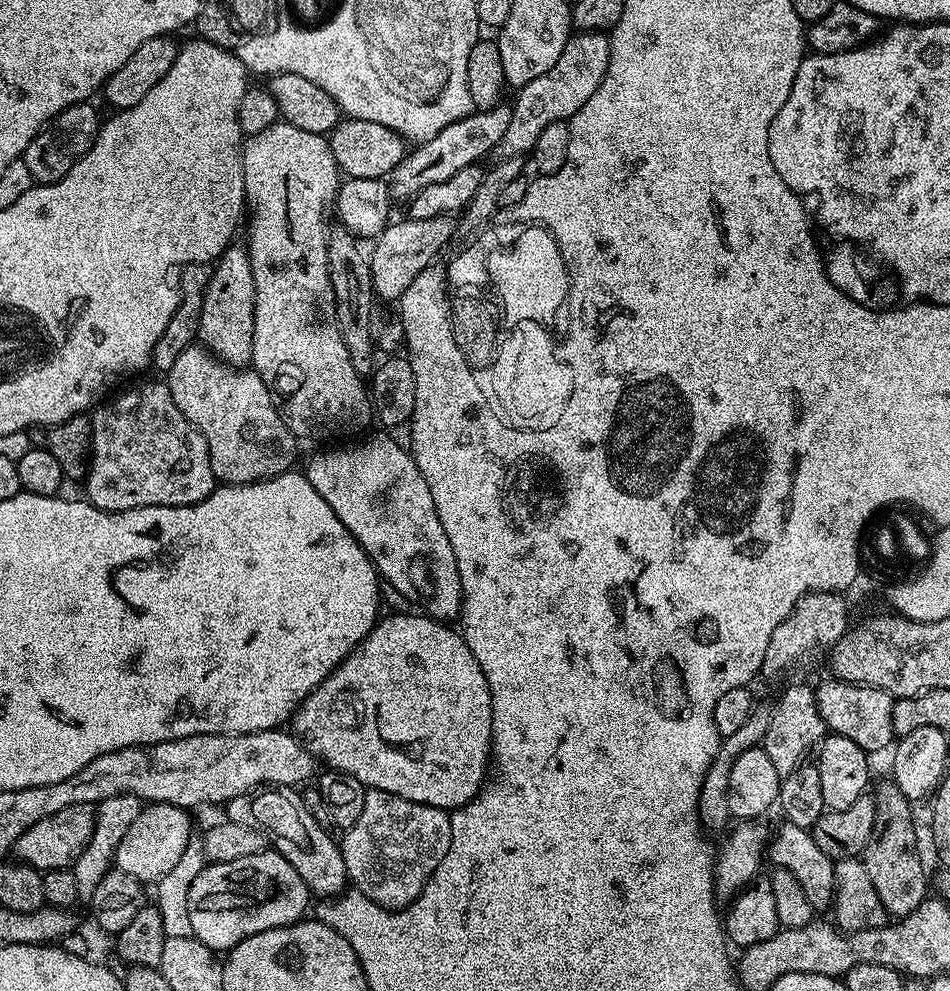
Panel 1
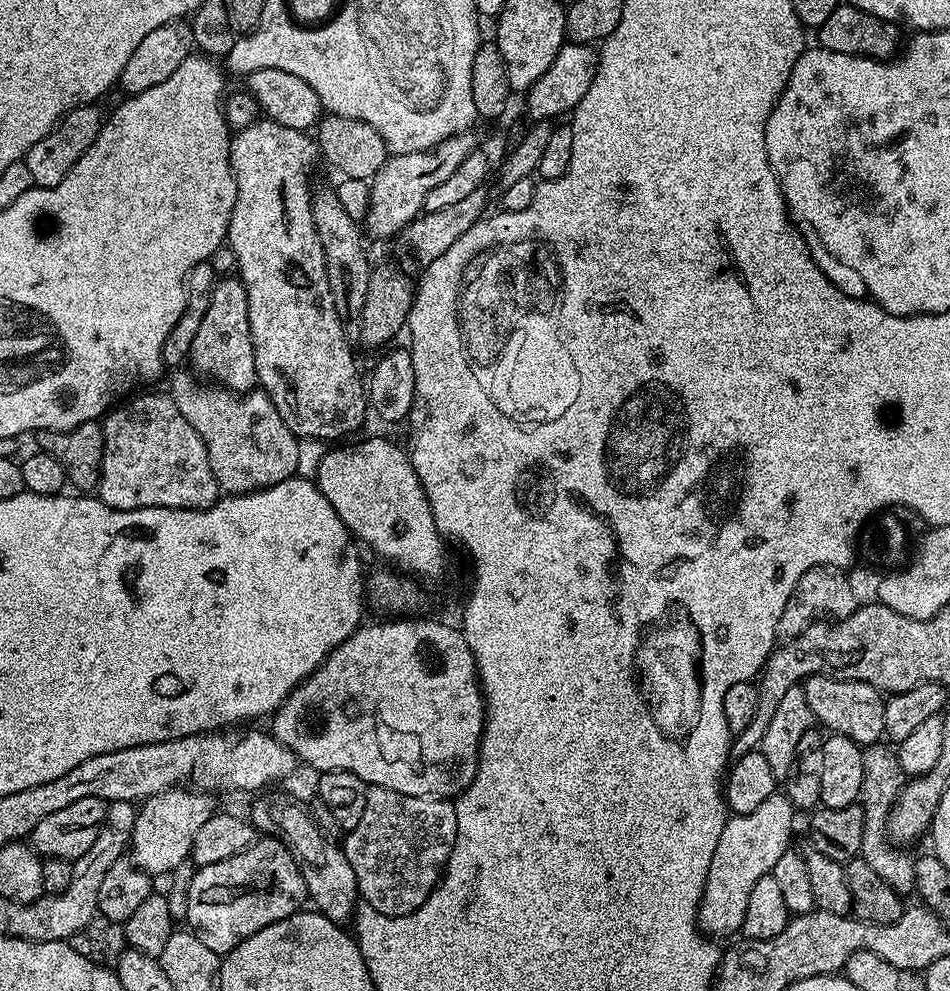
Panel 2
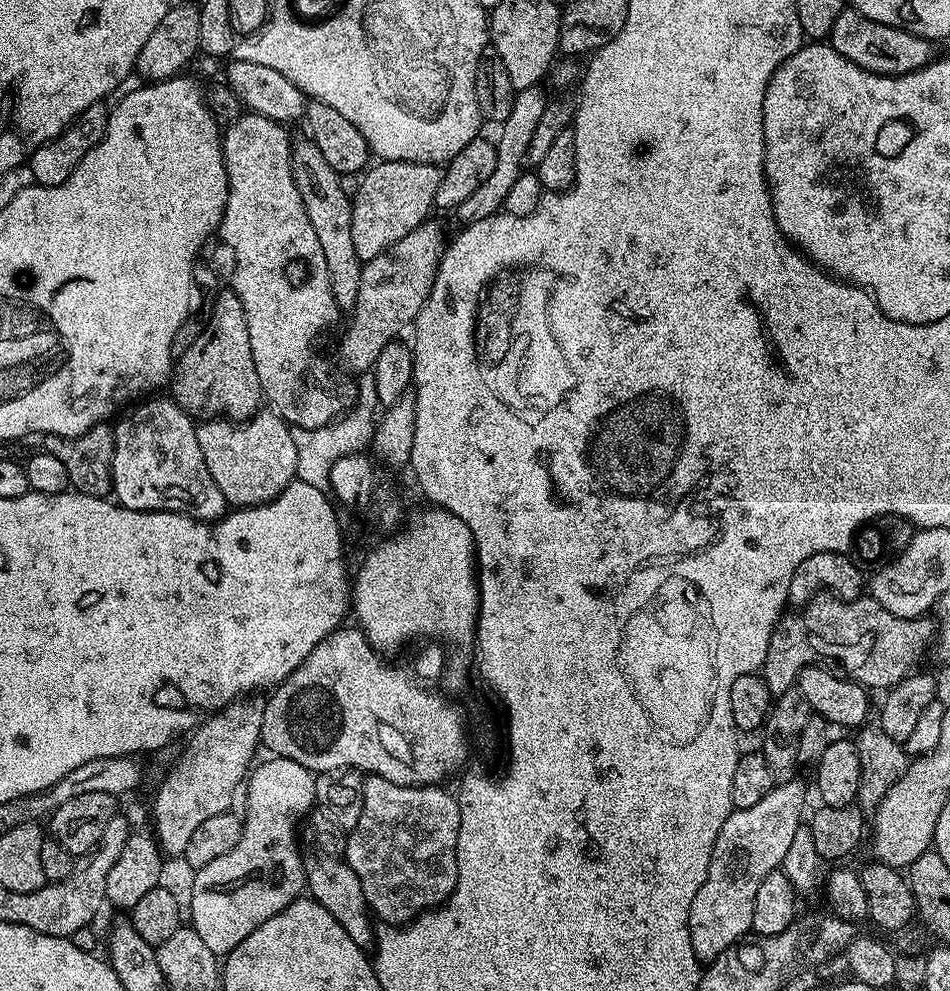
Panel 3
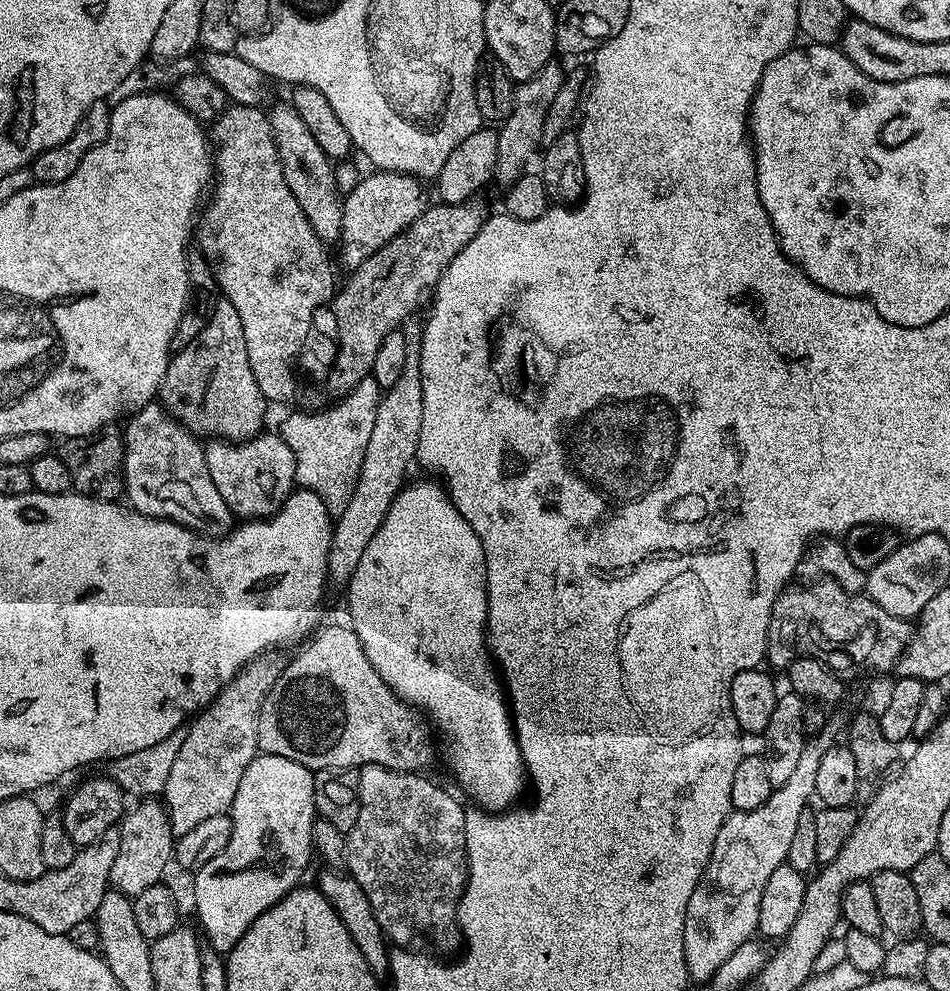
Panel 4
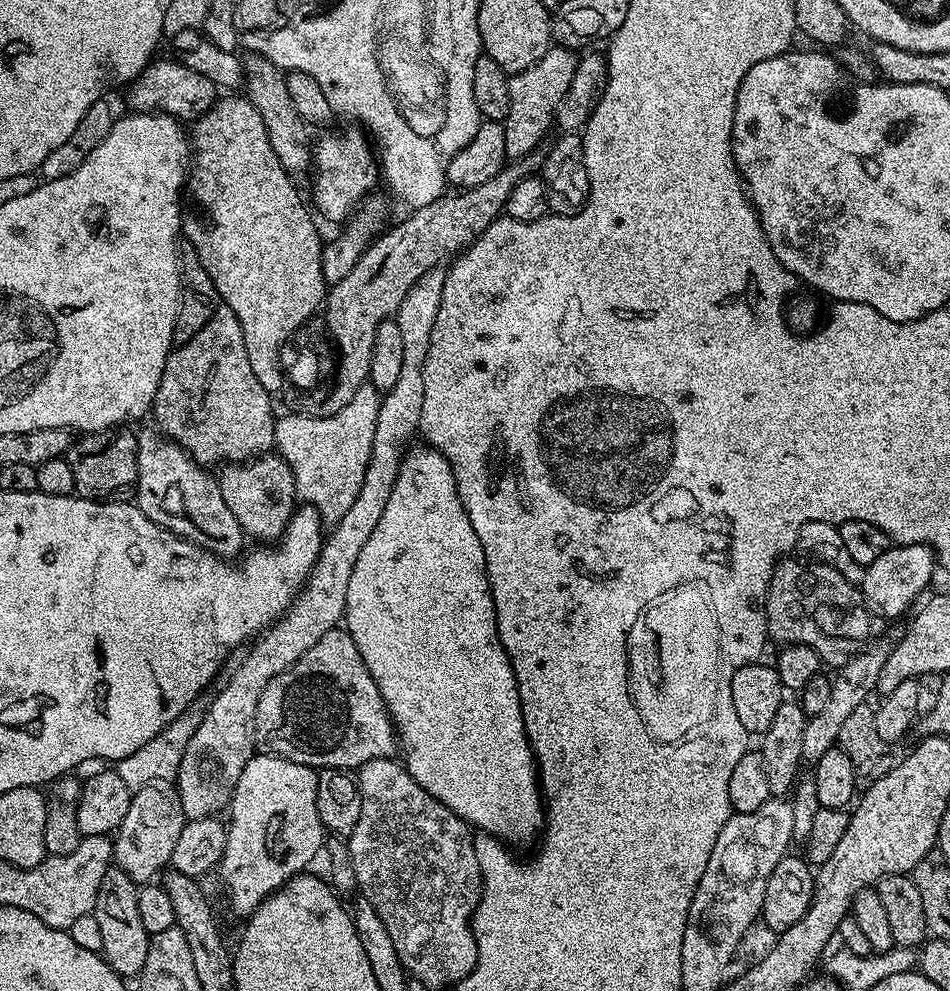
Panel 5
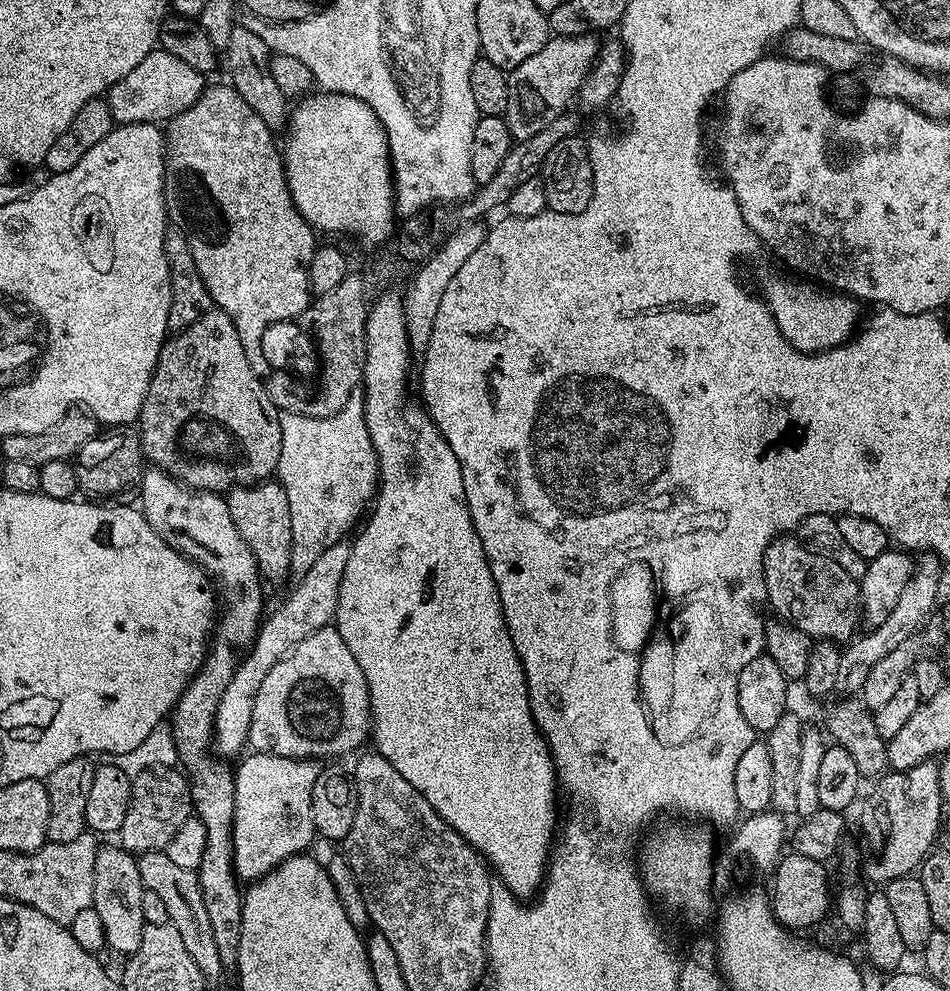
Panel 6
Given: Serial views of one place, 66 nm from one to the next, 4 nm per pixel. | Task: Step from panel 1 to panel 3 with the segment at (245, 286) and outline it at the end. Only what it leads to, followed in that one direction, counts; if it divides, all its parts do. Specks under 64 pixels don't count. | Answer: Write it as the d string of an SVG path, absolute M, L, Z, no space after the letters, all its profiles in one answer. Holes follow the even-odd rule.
M220 290L215 293L214 299L216 301L212 304L212 317L201 327L198 338L194 339L194 344L190 346L188 350L180 359L177 359L174 364L174 375L170 380L170 392L171 399L180 405L189 416L193 418L227 418L237 422L243 422L250 419L250 417L256 415L262 408L262 393L260 390L260 383L258 382L258 370L254 366L254 354L250 354L250 330L246 330L246 310L242 310L242 302L238 302L238 294L231 290Z

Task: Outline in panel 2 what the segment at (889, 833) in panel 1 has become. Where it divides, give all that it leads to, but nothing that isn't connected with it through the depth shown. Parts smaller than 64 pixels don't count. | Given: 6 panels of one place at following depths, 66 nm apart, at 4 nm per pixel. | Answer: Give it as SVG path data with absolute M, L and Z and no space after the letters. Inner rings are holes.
M868 746L864 748L864 765L862 766L862 790L858 801L864 812L862 822L862 846L859 859L864 860L882 878L882 882L889 884L894 891L901 894L911 893L916 883L916 862L907 856L903 847L892 843L888 836L888 819L892 813L894 802L898 798L900 789L906 783L902 766L898 762L895 751L891 747Z

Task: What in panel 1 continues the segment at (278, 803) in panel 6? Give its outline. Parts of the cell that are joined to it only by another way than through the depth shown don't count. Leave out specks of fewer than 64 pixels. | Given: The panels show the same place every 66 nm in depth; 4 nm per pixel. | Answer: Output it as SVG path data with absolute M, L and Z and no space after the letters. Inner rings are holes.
M265 850L258 854L250 854L250 858L234 858L234 862L225 864L209 863L190 886L188 895L188 913L192 936L217 953L227 953L228 949L238 946L246 938L254 934L262 934L262 930L274 930L287 924L295 924L305 915L310 893L306 882L298 874L286 857L275 850Z

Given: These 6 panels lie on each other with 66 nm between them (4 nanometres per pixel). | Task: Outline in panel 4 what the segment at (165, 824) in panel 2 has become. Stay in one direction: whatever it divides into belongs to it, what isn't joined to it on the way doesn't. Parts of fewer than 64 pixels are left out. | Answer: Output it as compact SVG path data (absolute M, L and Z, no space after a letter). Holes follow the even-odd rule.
M265 654L257 660L251 660L213 698L211 704L187 725L186 740L182 750L175 756L170 778L167 778L162 793L162 803L168 810L168 821L172 827L173 837L187 834L189 830L194 830L194 826L206 822L206 818L223 816L231 809L234 794L238 794L238 782L242 782L242 774L246 774L246 766L250 766L250 762L258 754L258 718L262 710L262 702L266 702L266 694L270 694L274 682L278 682L281 672L284 671L285 661L279 660L276 656L279 655Z

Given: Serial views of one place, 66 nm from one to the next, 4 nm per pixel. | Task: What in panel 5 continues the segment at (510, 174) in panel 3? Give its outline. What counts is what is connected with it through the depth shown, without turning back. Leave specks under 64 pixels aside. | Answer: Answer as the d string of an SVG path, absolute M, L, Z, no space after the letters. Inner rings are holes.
M553 46L546 54L542 54L542 58L538 58L538 62L534 62L534 66L509 75L510 114L502 121L509 161L521 160L526 154L541 147L540 139L547 134L548 127L553 127L556 108L570 90L577 61L578 56L573 49Z

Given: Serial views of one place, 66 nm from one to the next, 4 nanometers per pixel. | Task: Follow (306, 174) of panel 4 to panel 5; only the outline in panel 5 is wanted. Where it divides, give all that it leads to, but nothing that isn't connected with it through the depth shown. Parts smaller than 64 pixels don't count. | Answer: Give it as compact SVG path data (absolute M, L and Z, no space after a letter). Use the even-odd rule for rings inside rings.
M253 52L249 57L246 56L243 61L245 97L261 115L270 146L273 147L274 154L277 155L283 168L286 169L290 177L299 180L310 166L312 167L314 156L310 147L310 140L308 144L308 125L298 114L294 102L291 101L290 92L285 84L285 75L258 52Z

